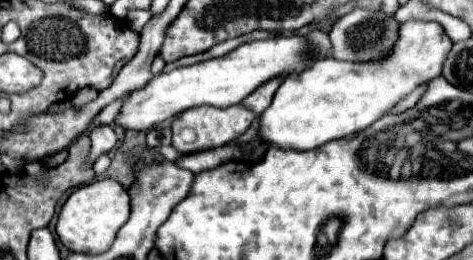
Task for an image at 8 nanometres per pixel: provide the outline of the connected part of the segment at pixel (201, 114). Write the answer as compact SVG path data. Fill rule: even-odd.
M231 105L227 109L219 109L219 107L187 109L181 115L177 115L173 125L171 125L173 147L179 149L181 153L189 155L189 153L195 153L195 151L205 151L205 149L215 149L215 147L229 145L231 141L235 141L237 137L241 137L249 129L253 119L255 119L255 113L245 109L243 105ZM189 129L195 131L195 137L189 137Z

